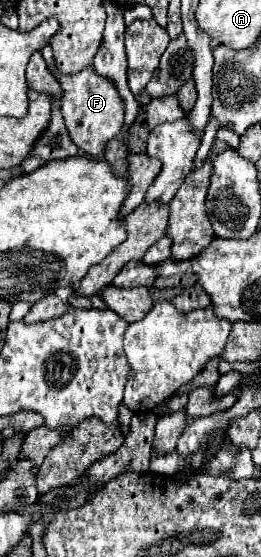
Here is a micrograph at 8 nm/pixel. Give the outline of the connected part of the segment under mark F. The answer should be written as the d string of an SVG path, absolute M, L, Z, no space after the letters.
M49 46L43 48L43 58L47 62L47 70L59 80L61 90L63 90L63 104L61 104L61 114L65 120L65 126L69 130L71 140L77 144L77 148L81 148L87 156L101 156L101 152L105 150L105 144L115 138L121 128L123 128L123 98L119 96L119 92L115 92L115 86L111 84L111 80L103 80L103 76L95 74L93 68L83 68L77 74L65 76L59 74L53 66L53 52Z

